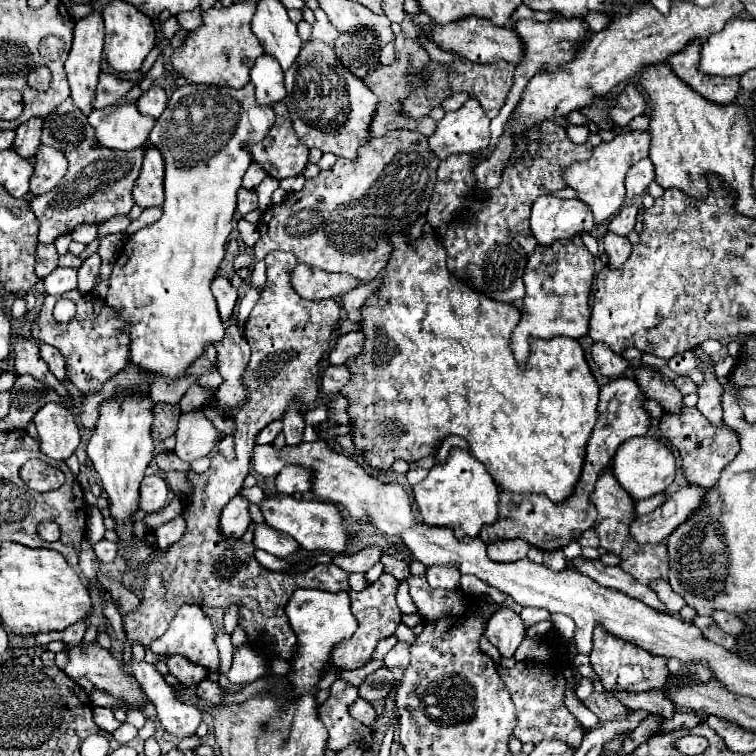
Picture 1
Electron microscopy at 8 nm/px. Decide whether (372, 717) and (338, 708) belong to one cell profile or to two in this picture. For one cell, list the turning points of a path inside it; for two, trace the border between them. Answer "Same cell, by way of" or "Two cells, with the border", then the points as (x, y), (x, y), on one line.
Two cells, with the border (359, 697), (350, 706), (350, 714), (358, 722), (374, 729)

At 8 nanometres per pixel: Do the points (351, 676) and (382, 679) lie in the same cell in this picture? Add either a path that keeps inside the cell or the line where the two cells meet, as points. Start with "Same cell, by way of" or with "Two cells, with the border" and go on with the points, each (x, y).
Two cells, with the border (358, 688), (362, 682), (367, 680), (370, 674), (373, 674), (384, 665)

